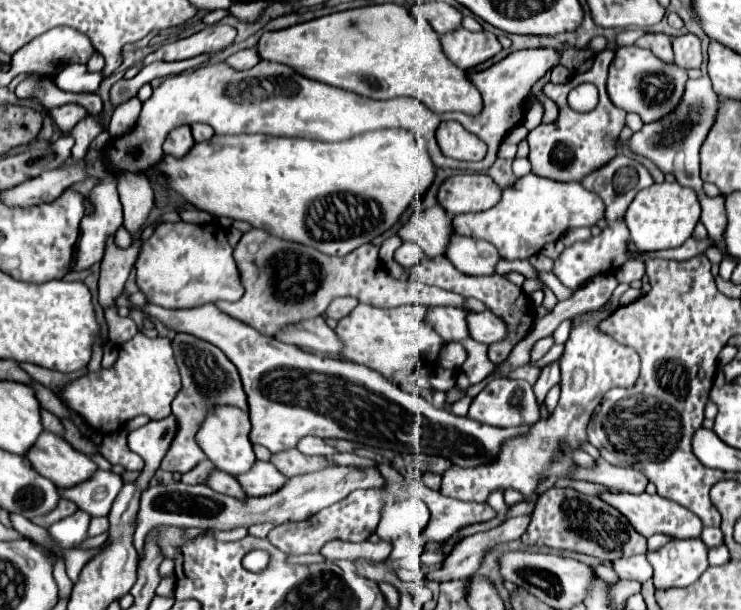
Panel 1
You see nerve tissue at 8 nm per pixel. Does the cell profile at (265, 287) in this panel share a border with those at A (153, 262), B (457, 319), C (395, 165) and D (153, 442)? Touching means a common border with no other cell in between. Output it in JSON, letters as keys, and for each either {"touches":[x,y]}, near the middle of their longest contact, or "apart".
{"A":{"touches":[239,281]},"B":{"touches":[452,306]},"C":{"touches":[309,245]},"D":"apart"}

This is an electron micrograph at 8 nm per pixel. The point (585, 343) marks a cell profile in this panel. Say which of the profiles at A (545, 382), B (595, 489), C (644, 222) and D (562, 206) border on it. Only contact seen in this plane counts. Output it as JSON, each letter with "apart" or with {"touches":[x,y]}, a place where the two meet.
{"A":{"touches":[560,370]},"B":{"touches":[563,480]},"C":"apart","D":"apart"}

